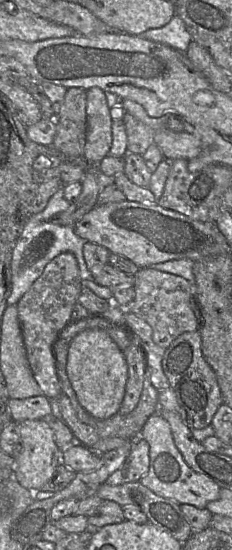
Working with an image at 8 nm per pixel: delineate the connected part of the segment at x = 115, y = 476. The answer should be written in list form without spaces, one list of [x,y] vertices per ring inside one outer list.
[[[141,438],[134,440],[131,453],[124,464],[108,477],[106,484],[121,485],[140,481],[149,470],[149,450],[150,446],[146,440]]]

